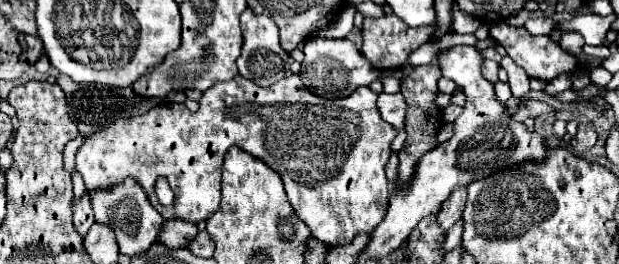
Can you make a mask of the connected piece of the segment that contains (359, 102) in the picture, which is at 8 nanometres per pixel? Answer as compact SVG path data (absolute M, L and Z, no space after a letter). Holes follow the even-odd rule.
M238 74L232 80L212 84L204 90L196 112L190 112L184 104L162 102L142 116L116 120L114 126L92 134L76 154L76 170L82 174L88 192L108 190L132 176L164 220L178 218L198 224L220 208L220 166L226 150L238 146L280 174L292 208L308 224L316 240L326 246L350 244L356 234L370 234L382 222L390 200L390 182L384 176L384 166L392 154L390 142L396 130L380 118L376 98L378 94L368 86L358 88L358 92L348 98L328 100L306 92L298 74L284 76L266 88ZM158 178L166 178L174 192L174 204L170 208L160 206L156 198L154 186Z

